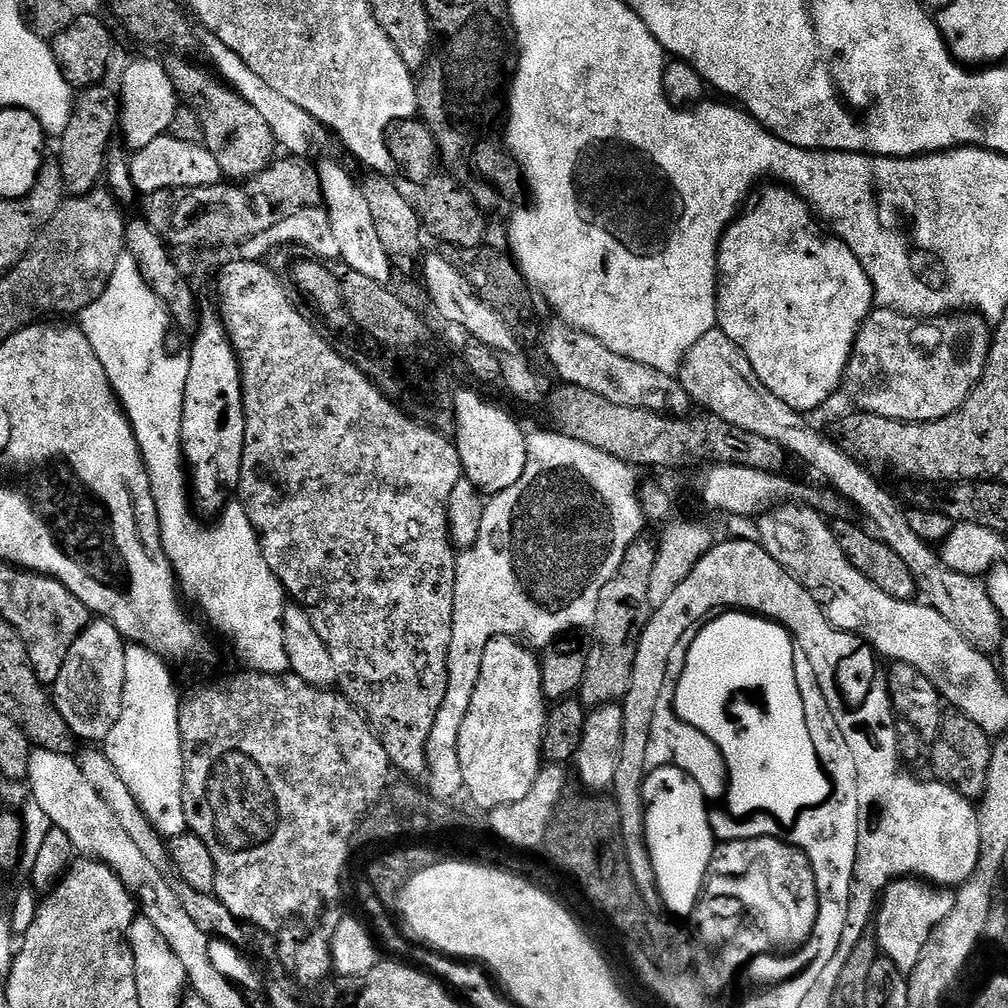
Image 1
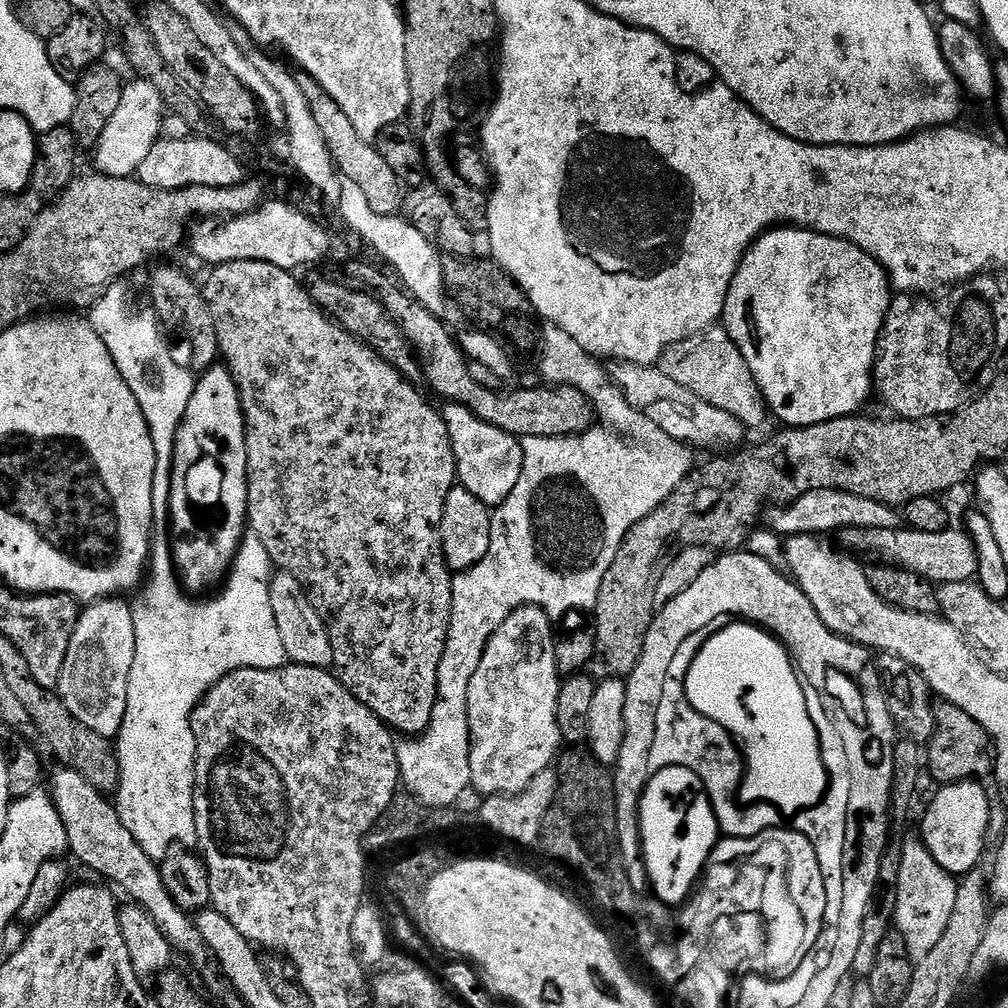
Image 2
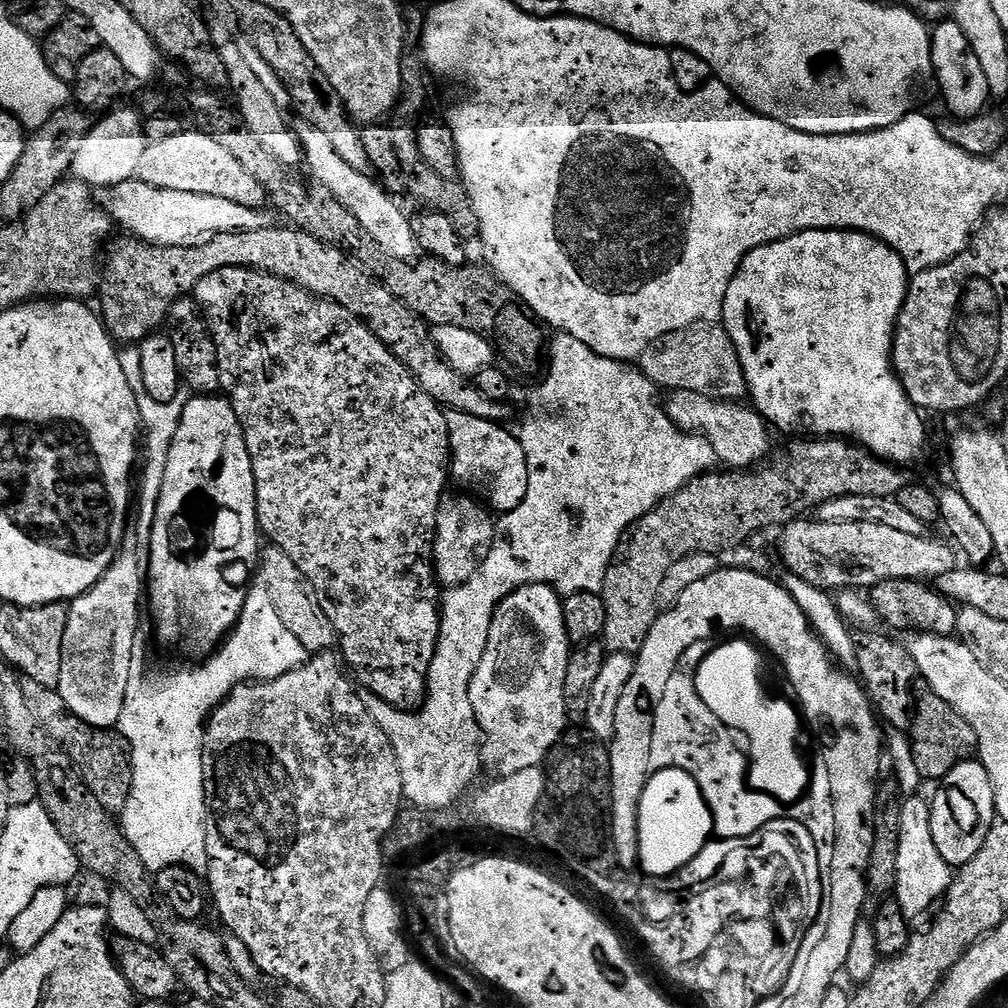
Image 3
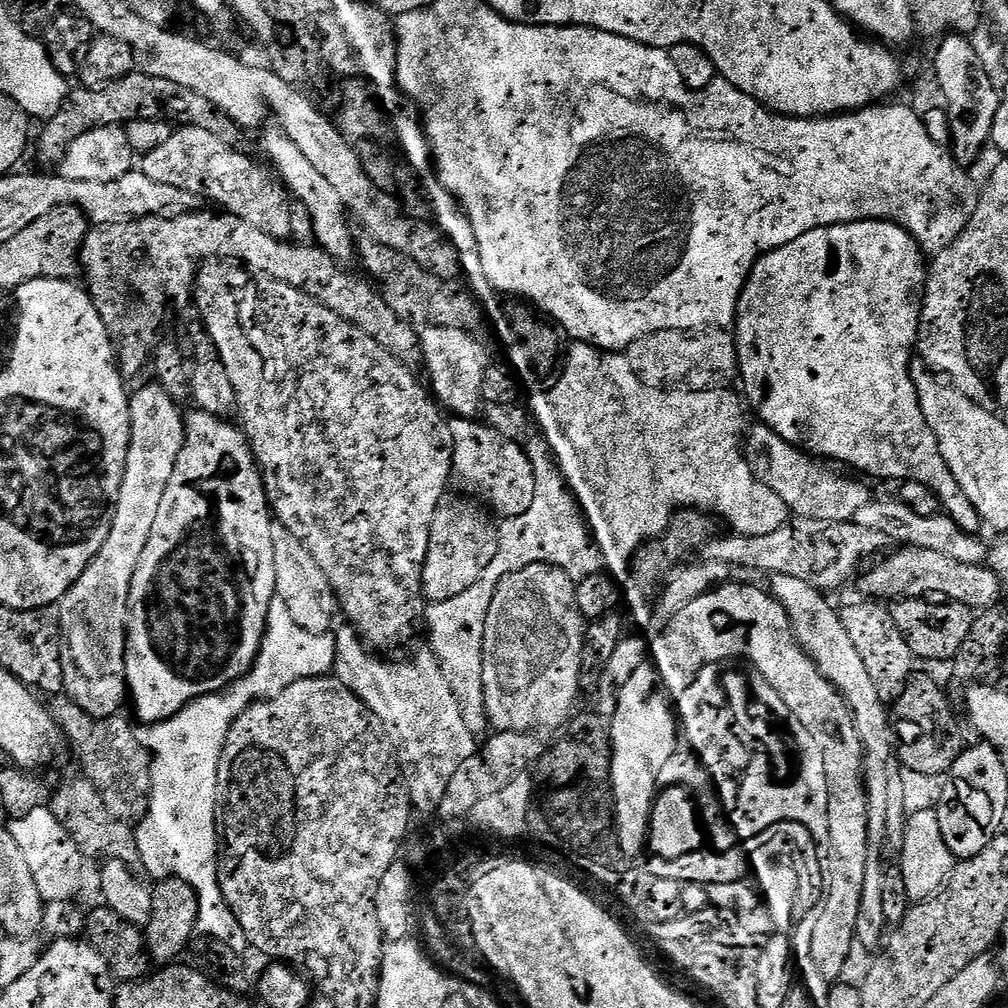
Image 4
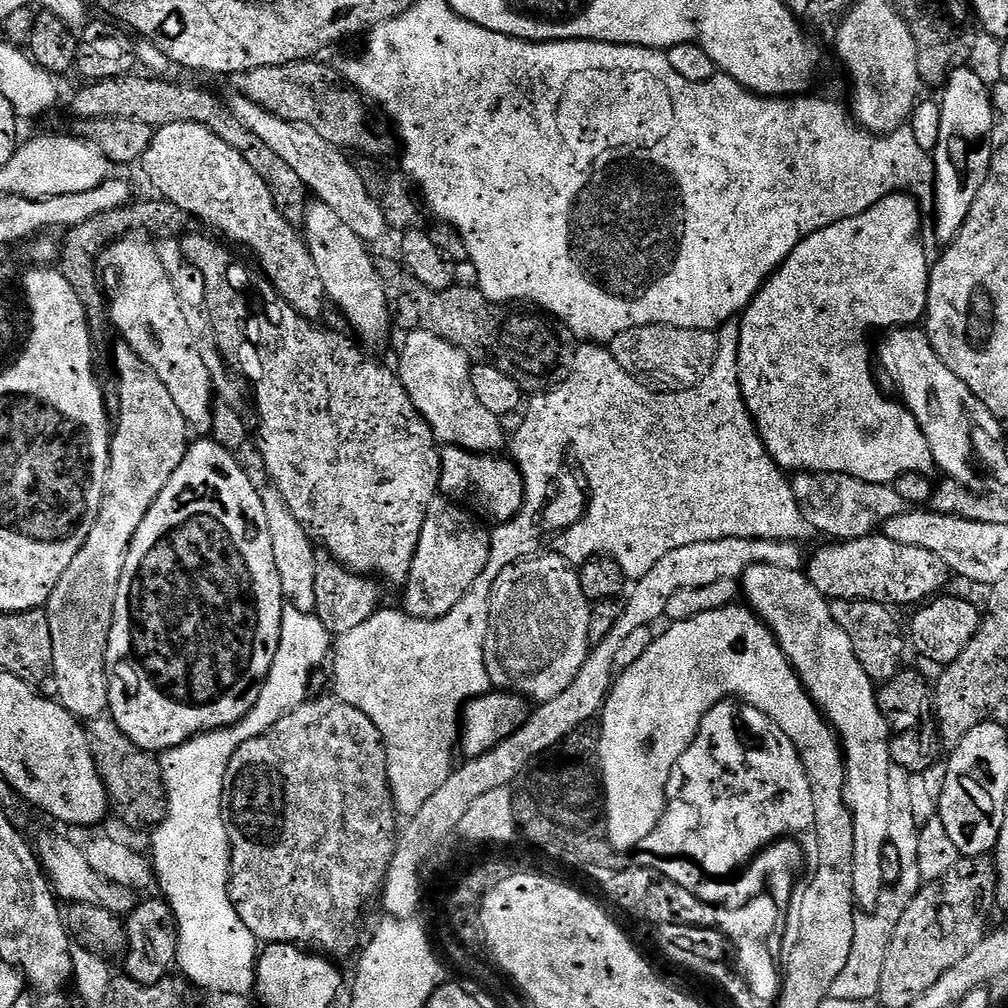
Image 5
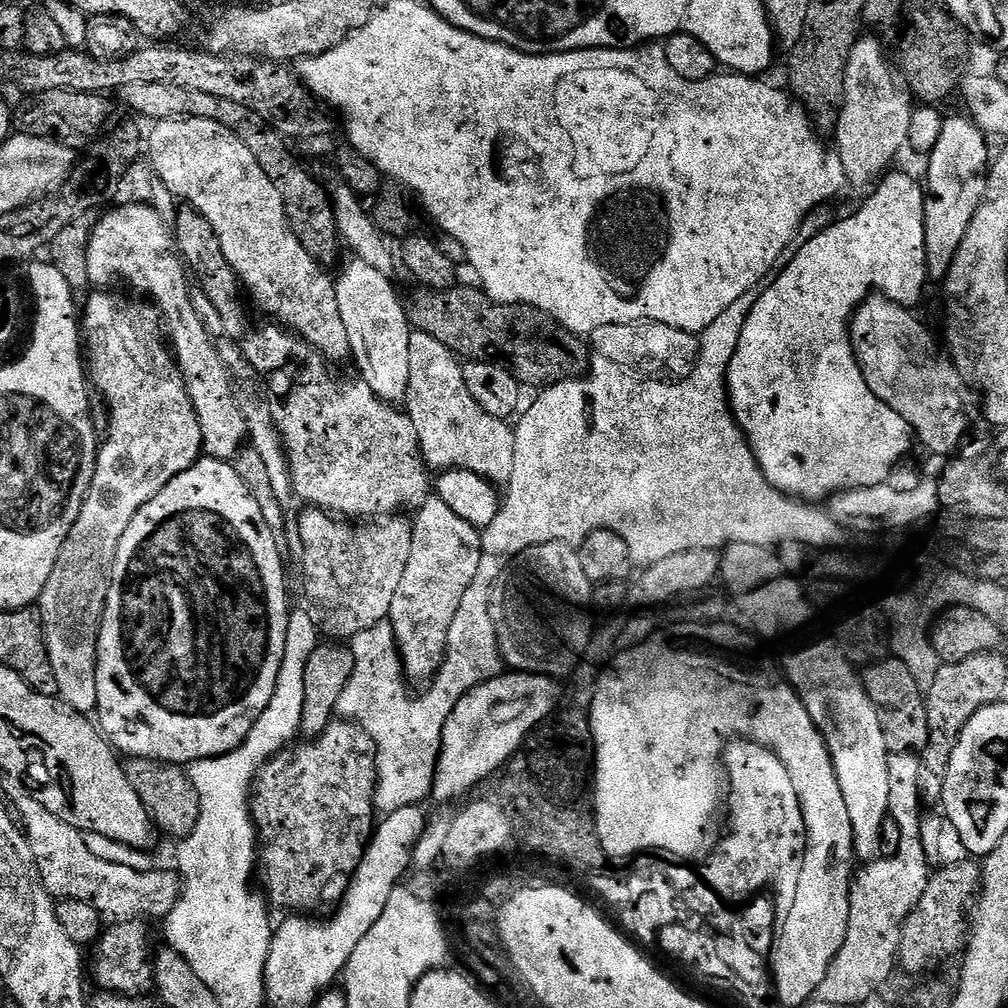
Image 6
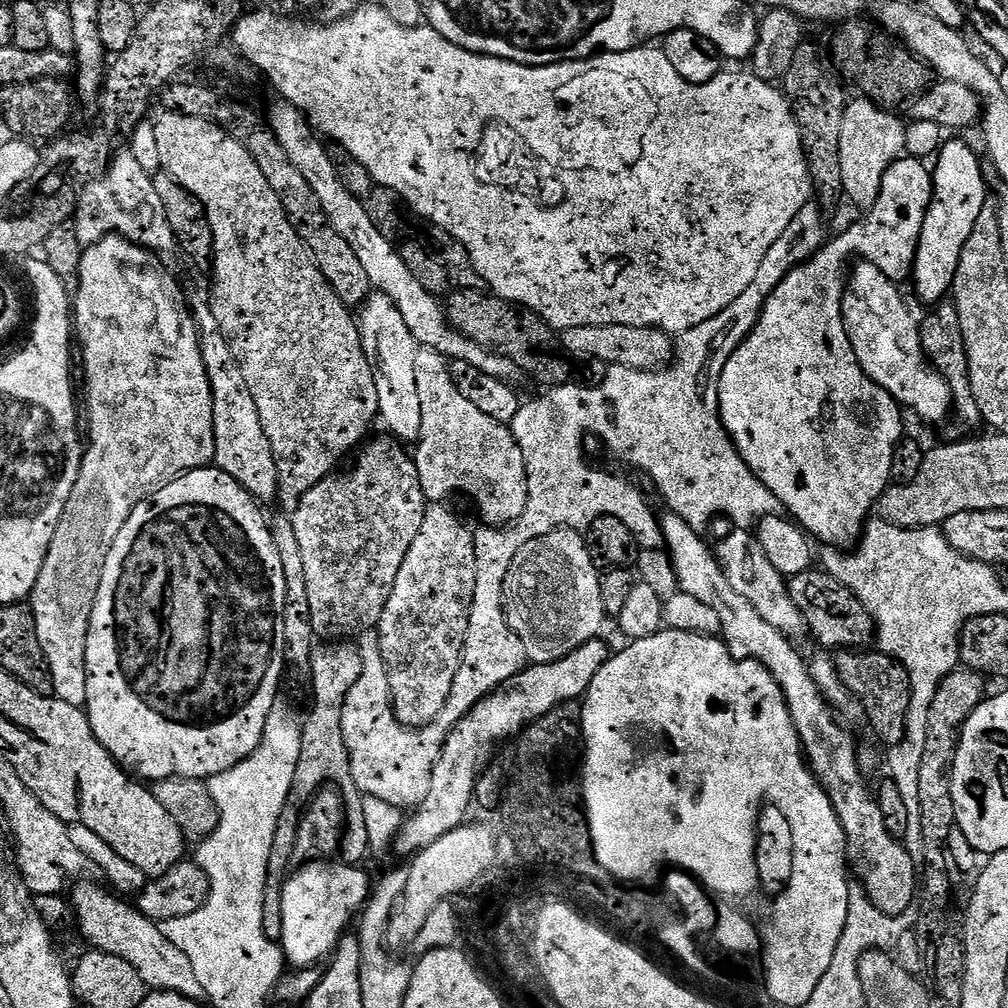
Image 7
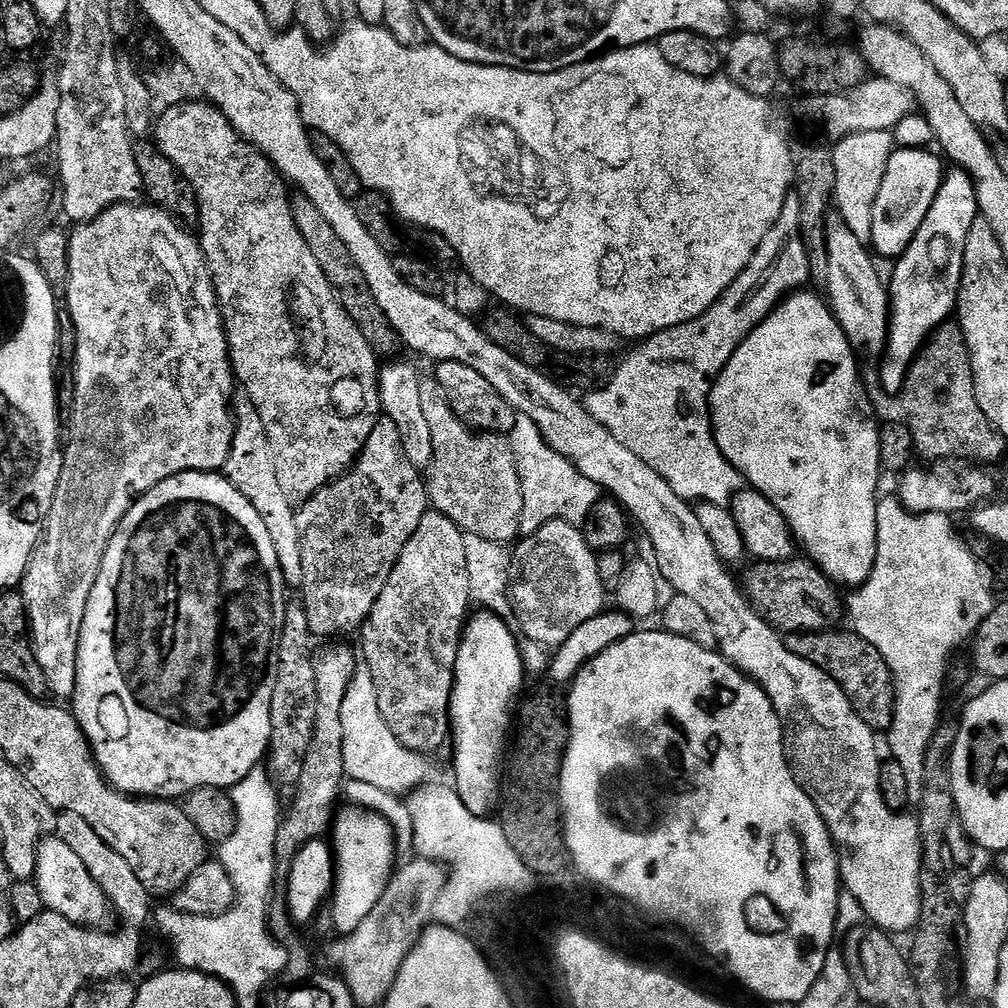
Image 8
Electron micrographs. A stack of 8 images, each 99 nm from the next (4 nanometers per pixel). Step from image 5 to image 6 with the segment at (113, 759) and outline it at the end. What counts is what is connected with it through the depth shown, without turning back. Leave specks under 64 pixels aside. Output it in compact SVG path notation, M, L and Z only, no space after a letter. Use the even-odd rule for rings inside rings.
M132 758L123 765L130 786L134 786L134 794L142 798L142 806L152 816L153 825L160 828L168 836L183 838L194 830L200 817L200 796L192 786L187 771L179 764L164 764L161 760Z

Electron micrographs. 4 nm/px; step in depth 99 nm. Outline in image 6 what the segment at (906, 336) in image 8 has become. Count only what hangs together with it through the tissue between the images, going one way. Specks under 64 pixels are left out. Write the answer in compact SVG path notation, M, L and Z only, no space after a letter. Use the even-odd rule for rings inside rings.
M952 126L945 127L944 136L938 138L938 146L934 146L934 150L927 157L928 160L928 180L926 179L926 192L924 198L924 250L926 258L928 259L928 275L932 278L943 278L950 270L950 266L954 262L954 254L958 254L958 246L962 246L962 238L966 238L966 230L970 226L970 222L974 218L974 214L978 210L978 206L982 202L982 194L986 194L986 178L987 171L990 167L990 155L988 156L988 148L986 137L983 132L979 130L971 130L972 132L955 132Z

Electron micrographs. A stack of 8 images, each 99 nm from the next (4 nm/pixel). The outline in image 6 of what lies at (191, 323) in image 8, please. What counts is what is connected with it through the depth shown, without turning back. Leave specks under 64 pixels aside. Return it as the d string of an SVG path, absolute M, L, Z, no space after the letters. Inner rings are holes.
M96 290L91 293L93 296L88 301L83 301L82 304L82 340L86 345L86 368L90 373L91 383L98 391L104 395L104 400L108 403L108 437L103 437L102 443L99 445L96 453L96 473L90 482L90 490L86 494L86 498L82 502L82 510L78 514L78 518L74 522L74 526L70 530L70 534L66 538L66 542L62 546L62 550L58 554L58 562L54 562L54 570L50 570L50 578L46 578L46 586L42 590L38 601L38 611L40 613L40 621L44 627L44 641L46 642L46 650L50 654L50 666L54 666L54 678L58 678L58 690L60 691L59 699L63 700L76 712L85 714L95 713L96 703L98 702L98 678L96 677L96 643L100 637L100 623L104 617L106 610L106 594L110 586L110 578L112 577L112 563L116 557L118 550L118 542L122 542L122 534L126 534L126 526L130 526L130 522L134 518L134 514L138 514L138 510L142 510L142 506L146 506L146 502L150 502L150 498L154 498L163 490L169 482L178 474L182 474L186 470L190 470L196 465L197 460L201 459L204 439L202 438L202 426L198 426L198 418L194 406L190 402L190 394L184 385L184 379L180 373L180 367L176 365L175 359L167 347L164 348L156 341L156 336L152 332L147 332L144 329L144 312L136 304L131 304L128 300L123 300L120 296L115 296L112 290Z

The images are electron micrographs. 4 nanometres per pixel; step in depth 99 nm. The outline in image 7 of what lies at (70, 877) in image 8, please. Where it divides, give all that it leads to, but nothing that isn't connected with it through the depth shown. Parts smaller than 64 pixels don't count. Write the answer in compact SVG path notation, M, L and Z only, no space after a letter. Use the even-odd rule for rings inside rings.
M88 878L73 883L70 888L70 912L74 917L74 924L80 927L81 934L92 943L89 945L97 952L126 958L126 962L130 962L134 970L142 974L142 982L151 991L173 992L197 1002L203 1001L205 994L202 982L198 982L198 977L194 975L190 958L186 958L186 954L182 954L182 950L178 950L178 946L174 946L174 942L166 938L166 934L162 934L157 921L146 918L139 907L132 905L131 908L124 901L127 899L104 888L91 884Z

